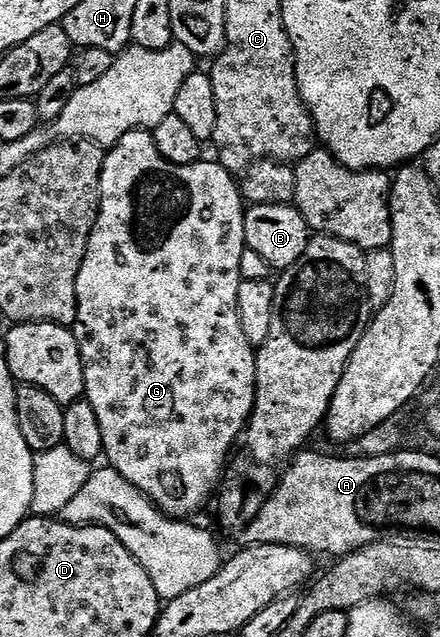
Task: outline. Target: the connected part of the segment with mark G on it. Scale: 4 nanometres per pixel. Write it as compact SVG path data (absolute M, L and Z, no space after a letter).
M131 130L126 132L126 136L122 136L122 140L118 140L104 155L104 167L102 168L102 188L100 189L100 211L98 212L98 220L94 232L90 236L90 244L86 248L86 256L82 260L82 268L78 272L78 312L76 313L76 325L74 333L78 340L78 348L82 356L82 364L84 365L84 398L94 408L94 413L98 415L98 424L102 424L102 444L104 445L103 457L108 458L107 465L113 470L117 470L125 480L130 484L134 484L134 488L138 488L142 493L148 495L155 506L164 511L169 518L187 519L188 514L196 514L204 506L204 501L208 497L217 493L218 487L221 485L222 479L226 474L226 467L229 465L228 453L232 450L235 442L241 441L242 435L247 427L248 420L252 416L252 410L256 407L256 351L257 347L250 344L250 340L246 340L246 332L242 332L242 320L238 320L238 288L242 281L240 277L240 269L242 268L242 252L246 249L244 245L244 211L246 203L240 196L240 187L237 179L234 177L233 171L221 166L219 161L201 160L190 164L189 166L179 166L178 164L170 164L170 160L166 160L162 156L162 152L158 152L158 144L154 144L154 136L152 130Z

